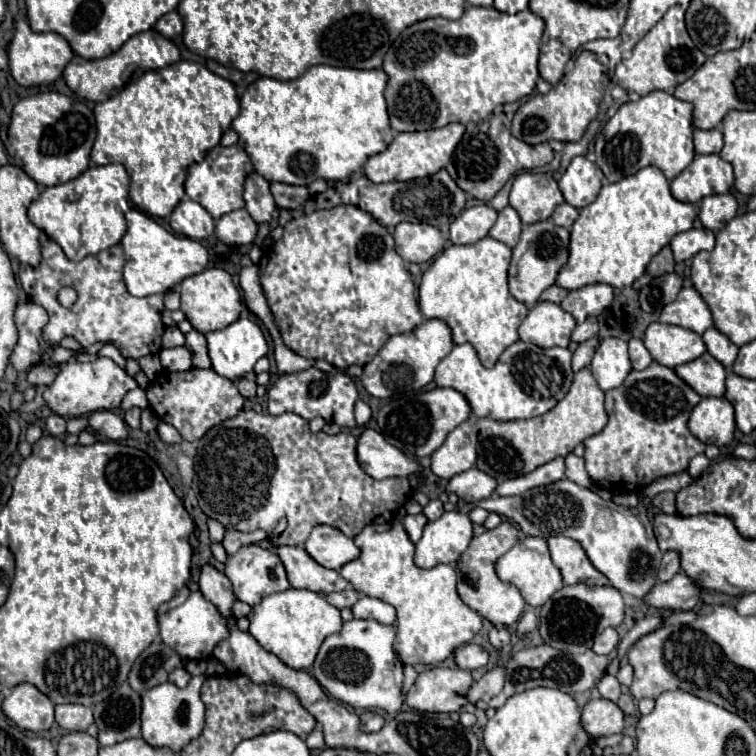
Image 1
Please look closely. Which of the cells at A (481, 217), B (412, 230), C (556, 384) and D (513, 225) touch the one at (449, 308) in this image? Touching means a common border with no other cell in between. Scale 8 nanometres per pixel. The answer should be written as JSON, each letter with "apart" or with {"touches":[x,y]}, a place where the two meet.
{"A":{"touches":[467,244]},"B":{"touches":[435,255]},"C":{"touches":[478,356]},"D":{"touches":[500,241]}}

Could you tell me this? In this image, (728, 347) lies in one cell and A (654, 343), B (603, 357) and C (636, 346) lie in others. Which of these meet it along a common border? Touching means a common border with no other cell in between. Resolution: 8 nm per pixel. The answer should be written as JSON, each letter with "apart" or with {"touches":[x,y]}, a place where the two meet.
{"A":{"touches":[704,343]},"B":"apart","C":"apart"}

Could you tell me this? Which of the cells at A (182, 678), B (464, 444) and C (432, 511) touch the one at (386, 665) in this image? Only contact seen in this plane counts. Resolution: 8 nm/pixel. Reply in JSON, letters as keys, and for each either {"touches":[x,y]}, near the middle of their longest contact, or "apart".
{"A":"apart","B":"apart","C":"apart"}

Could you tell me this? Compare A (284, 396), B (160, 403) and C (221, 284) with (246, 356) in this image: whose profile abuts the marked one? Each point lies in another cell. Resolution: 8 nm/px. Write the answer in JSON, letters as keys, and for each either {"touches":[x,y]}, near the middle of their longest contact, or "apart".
{"A":"apart","B":{"touches":[221,375]},"C":{"touches":[223,328]}}

